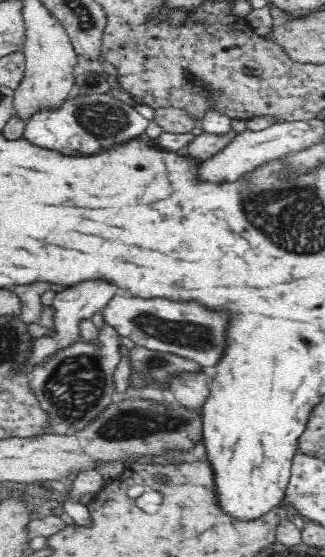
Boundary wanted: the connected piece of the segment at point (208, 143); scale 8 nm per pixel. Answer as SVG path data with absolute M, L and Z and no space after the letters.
M235 123L222 134L204 131L195 137L183 152L188 157L199 158L201 161L207 160L225 149L237 137L241 129L243 129L242 125Z

